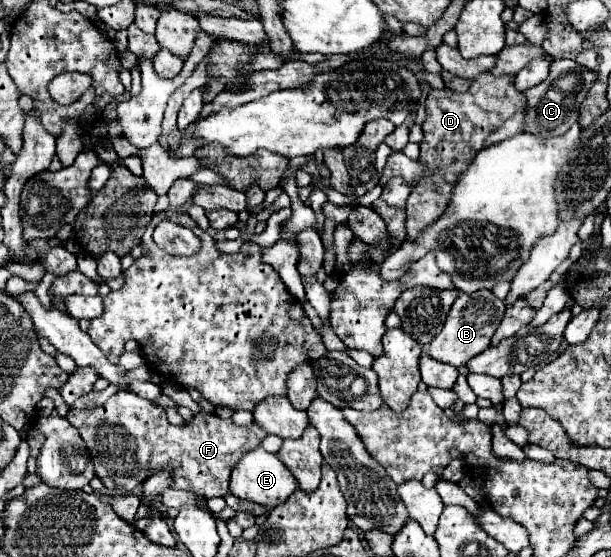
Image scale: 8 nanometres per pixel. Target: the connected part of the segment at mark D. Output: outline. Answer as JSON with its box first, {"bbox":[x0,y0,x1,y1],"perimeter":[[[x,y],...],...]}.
{"bbox":[407,72,525,240],"perimeter":[[[485,72],[479,74],[475,78],[475,82],[471,84],[471,88],[463,94],[453,92],[453,90],[431,90],[429,98],[427,98],[427,118],[423,122],[423,140],[421,140],[421,162],[425,162],[425,166],[429,166],[429,178],[425,178],[425,182],[421,182],[421,186],[415,186],[407,198],[407,238],[415,240],[417,234],[433,224],[447,208],[449,198],[451,198],[451,190],[457,182],[457,178],[461,176],[461,172],[467,170],[469,162],[475,158],[475,154],[483,148],[487,148],[489,144],[497,144],[501,140],[507,140],[515,134],[519,134],[525,128],[525,96],[515,88],[513,84],[515,76],[499,76],[493,78],[493,74]]]}

